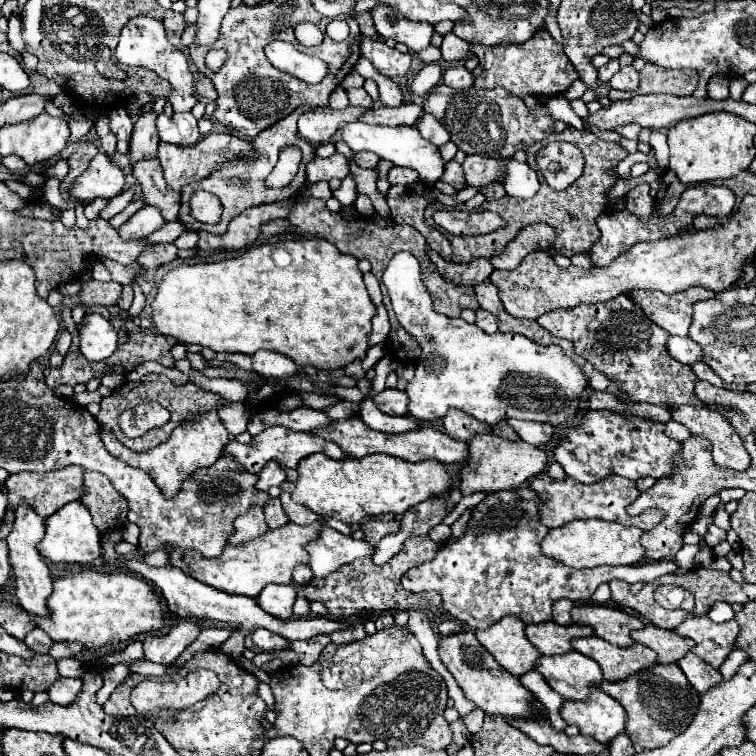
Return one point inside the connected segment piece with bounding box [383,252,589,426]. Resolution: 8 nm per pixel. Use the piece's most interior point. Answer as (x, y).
(502, 376)

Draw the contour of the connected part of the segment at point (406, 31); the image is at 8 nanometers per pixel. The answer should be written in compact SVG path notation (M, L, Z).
M379 4L373 12L373 22L375 28L379 32L379 36L383 40L393 38L395 42L403 42L411 52L419 52L423 48L429 46L431 36L433 36L433 26L431 24L413 24L409 20L405 20L403 16L397 16L397 12L393 12L393 8Z

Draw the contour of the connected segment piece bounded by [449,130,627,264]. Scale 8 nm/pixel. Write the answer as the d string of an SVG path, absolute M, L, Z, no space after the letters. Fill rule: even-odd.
M587 130L577 132L577 138L581 138L581 148L583 148L583 156L585 156L585 172L581 174L581 178L575 184L571 184L563 192L557 192L539 174L541 188L529 200L517 200L517 198L511 198L511 196L503 196L501 200L485 200L481 204L481 208L497 212L505 220L505 226L495 230L495 232L489 232L485 236L449 236L449 242L453 246L451 262L453 264L469 264L475 258L487 258L489 260L489 258L501 254L505 250L505 246L511 240L515 240L515 236L529 224L547 224L547 226L551 226L555 230L555 240L553 240L551 248L545 250L551 256L563 254L563 256L571 258L573 254L589 252L591 246L601 236L595 220L607 208L607 204L609 204L607 194L617 182L617 178L607 176L607 172L617 168L617 164L627 156L627 150L621 148L619 144L615 144L615 142L601 140L601 138L597 138L595 134L591 134Z

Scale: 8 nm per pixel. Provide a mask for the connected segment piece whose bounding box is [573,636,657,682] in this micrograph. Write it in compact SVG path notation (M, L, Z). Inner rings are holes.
M597 636L575 638L573 650L593 658L601 666L603 678L609 682L623 680L623 678L657 662L655 652L643 644L619 648L619 646L613 646L601 638L597 638Z

